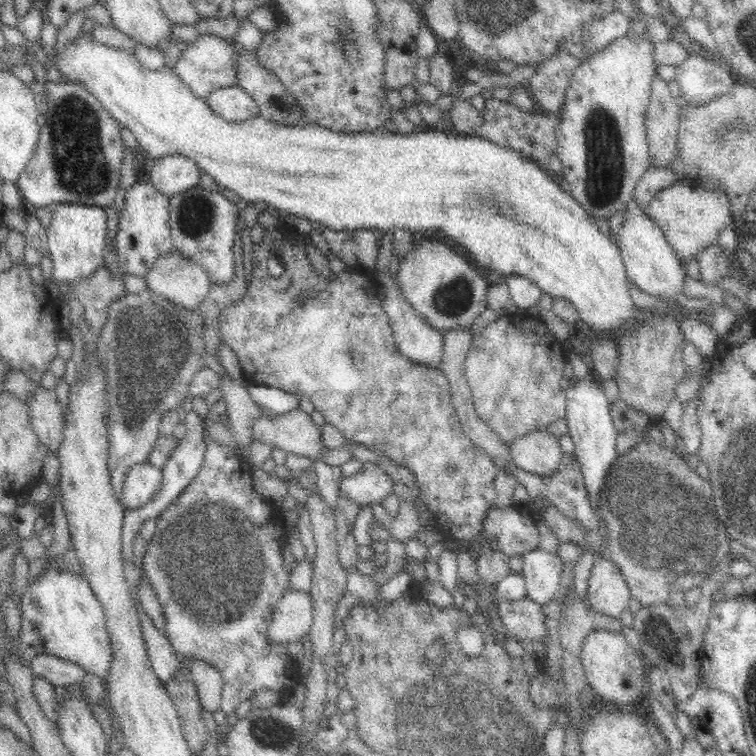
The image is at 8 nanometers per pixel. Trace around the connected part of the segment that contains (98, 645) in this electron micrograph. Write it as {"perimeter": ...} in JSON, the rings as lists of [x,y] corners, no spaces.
{"perimeter":[[[46,565],[46,570],[36,576],[22,601],[22,640],[20,655],[30,664],[35,654],[57,656],[74,662],[99,676],[105,682],[110,664],[110,647],[105,629],[105,618],[98,599],[93,596],[89,582],[68,568]]]}

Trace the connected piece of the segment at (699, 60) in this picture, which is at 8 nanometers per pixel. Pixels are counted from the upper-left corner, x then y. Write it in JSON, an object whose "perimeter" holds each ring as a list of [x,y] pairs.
{"perimeter":[[[695,52],[675,69],[675,80],[680,84],[680,97],[692,106],[708,104],[712,98],[728,94],[737,81],[718,58],[707,60]]]}

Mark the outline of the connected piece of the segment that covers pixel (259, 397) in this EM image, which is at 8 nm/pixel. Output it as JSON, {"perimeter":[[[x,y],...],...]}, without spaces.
{"perimeter":[[[251,382],[247,383],[246,386],[252,400],[259,406],[266,406],[266,408],[272,410],[272,415],[281,416],[298,413],[298,410],[301,410],[301,402],[297,395]]]}

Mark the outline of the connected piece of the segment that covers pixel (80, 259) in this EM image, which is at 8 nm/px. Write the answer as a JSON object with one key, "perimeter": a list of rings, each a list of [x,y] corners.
{"perimeter":[[[84,203],[59,204],[52,211],[53,220],[47,231],[48,248],[53,262],[51,278],[72,282],[91,275],[96,268],[104,266],[108,234],[107,211]]]}

